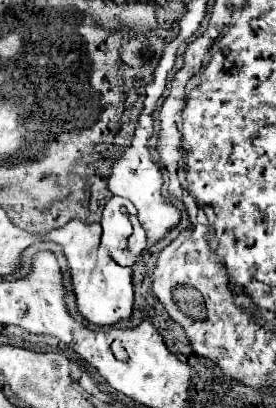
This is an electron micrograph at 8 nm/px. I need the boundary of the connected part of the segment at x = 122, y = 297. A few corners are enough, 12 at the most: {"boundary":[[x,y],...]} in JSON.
{"boundary":[[101,224],[51,230],[77,312],[113,326],[133,312],[133,270],[101,250]]}

